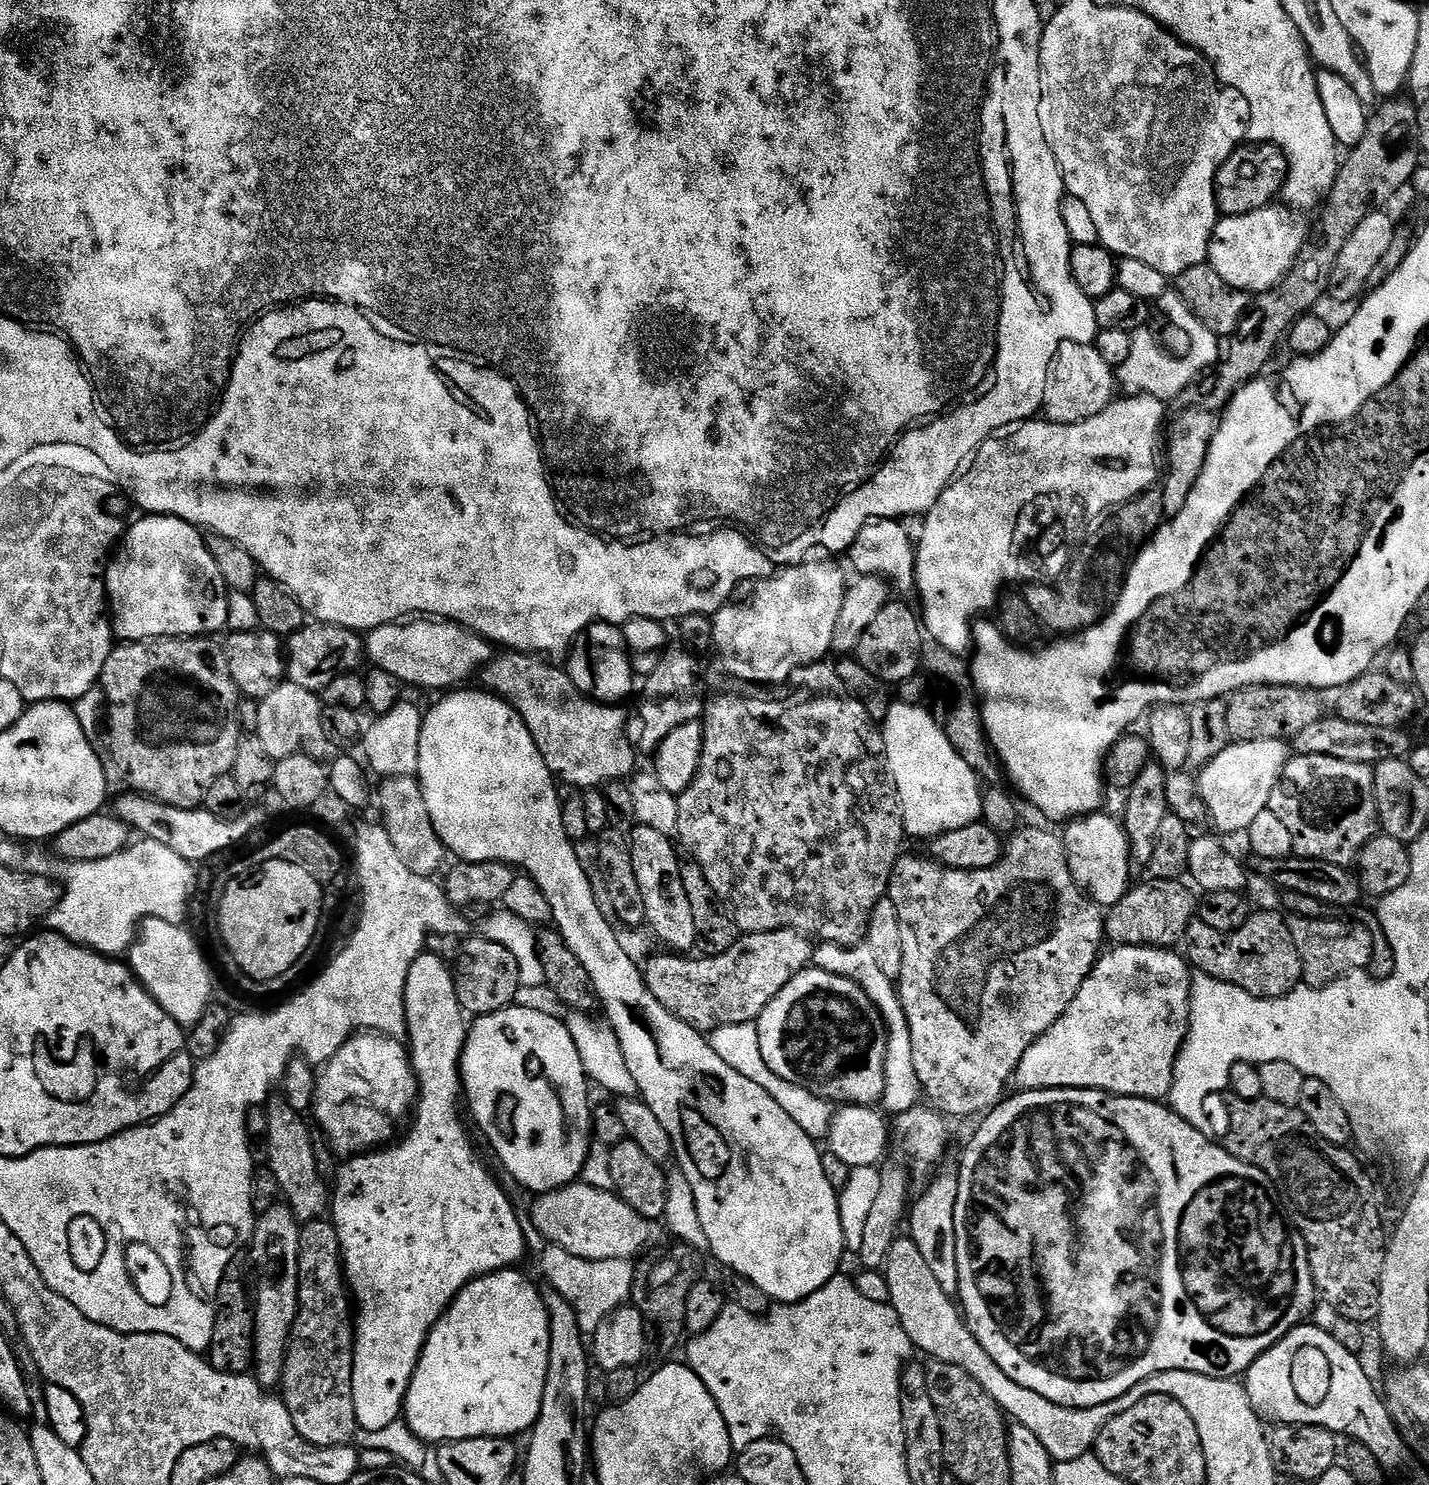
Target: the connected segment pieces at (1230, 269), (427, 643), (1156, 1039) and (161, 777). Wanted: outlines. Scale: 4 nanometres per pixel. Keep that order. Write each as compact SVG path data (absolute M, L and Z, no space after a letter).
M1269 206L1241 216L1217 219L1207 263L1225 282L1249 294L1268 292L1283 280L1304 249L1304 224L1287 207Z
M412 620L403 624L387 624L378 626L372 632L367 633L363 641L366 660L372 663L373 669L380 669L386 674L394 675L403 685L428 688L430 690L455 689L463 680L471 678L474 672L479 673L484 665L491 662L494 648L489 641L482 636L477 636L469 628L462 624L455 624L453 620Z
M1116 946L1111 949L1113 952L1105 951L1103 955L1097 959L1095 968L1092 973L1082 982L1082 986L1078 990L1078 994L1074 998L1074 1002L1070 1002L1070 1006L1063 1012L1056 1022L1044 1034L1039 1036L1033 1044L1028 1047L1026 1052L1022 1054L1022 1062L1018 1062L1016 1067L1016 1074L1014 1077L1015 1083L1020 1083L1019 1087L1024 1090L1031 1090L1034 1088L1097 1088L1099 1092L1113 1092L1116 1096L1133 1096L1134 1098L1146 1098L1147 1100L1163 1101L1168 1095L1168 1091L1172 1088L1172 1074L1173 1068L1176 1065L1176 1058L1180 1053L1180 1048L1184 1044L1185 1034L1188 1028L1188 998L1190 990L1192 989L1193 973L1190 971L1190 965L1179 951L1172 948L1147 948L1146 946Z
M165 638L155 642L124 642L113 647L110 658L106 658L106 666L102 670L98 684L104 689L106 713L108 712L108 748L112 751L112 760L125 780L127 787L142 796L151 796L175 808L198 808L204 803L206 790L214 786L218 778L229 775L234 766L234 758L238 754L238 746L242 739L240 732L240 701L242 695L236 688L234 678L224 657L223 647L215 644L212 638Z

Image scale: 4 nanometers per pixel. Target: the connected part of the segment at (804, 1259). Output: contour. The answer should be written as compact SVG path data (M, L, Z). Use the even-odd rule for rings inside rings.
M456 690L449 695L453 696L448 700L449 708L444 720L425 719L424 731L420 733L420 745L418 746L418 766L420 767L418 779L424 789L426 810L430 810L430 822L434 822L434 830L438 834L438 838L444 844L445 849L451 855L453 852L456 858L461 861L470 864L510 864L513 869L528 876L541 888L541 892L545 895L546 902L549 903L552 911L551 923L564 939L569 950L578 958L578 962L585 967L591 984L591 991L594 993L599 1007L604 1007L605 1017L603 1016L603 1019L621 1044L622 1057L626 1060L626 1067L630 1070L630 1075L636 1084L639 1099L643 1100L646 1106L650 1106L650 1110L654 1110L658 1122L662 1122L666 1134L670 1134L675 1163L680 1163L678 1172L685 1176L690 1190L693 1191L694 1202L697 1203L698 1208L698 1220L702 1222L711 1255L716 1256L718 1263L725 1264L729 1268L727 1270L729 1273L754 1282L754 1286L758 1286L758 1290L762 1290L762 1294L766 1294L769 1301L775 1302L777 1305L797 1304L800 1300L805 1300L810 1294L822 1290L822 1286L826 1286L826 1282L834 1279L841 1271L840 1259L846 1256L838 1189L830 1186L830 1178L826 1178L824 1156L822 1152L816 1149L817 1141L810 1134L806 1134L806 1130L802 1130L802 1126L798 1126L798 1122L794 1122L794 1118L790 1118L790 1114L786 1114L786 1110L782 1110L782 1106L778 1106L778 1102L774 1102L774 1098L770 1098L770 1094L766 1094L766 1090L762 1090L762 1086L758 1086L758 1082L750 1082L750 1078L746 1078L746 1074L738 1074L738 1070L734 1070L734 1066L726 1066L726 1062L722 1062L722 1058L718 1058L718 1054L714 1054L705 1033L696 1028L691 1028L686 1022L682 1022L682 1018L674 1018L674 1014L670 1014L670 1010L666 1010L666 1006L662 1006L662 1002L658 1002L658 998L654 998L654 994L650 994L650 990L644 981L643 971L638 967L638 964L632 961L631 954L624 949L623 942L616 937L616 932L612 929L613 921L606 915L605 909L598 899L598 892L593 881L592 884L588 881L588 876L584 873L583 866L580 865L580 856L576 853L575 846L568 841L570 832L562 822L557 781L554 779L552 771L546 766L526 722L522 722L519 714L506 701L498 696L493 696L487 690L479 690L480 692L460 691L464 690Z

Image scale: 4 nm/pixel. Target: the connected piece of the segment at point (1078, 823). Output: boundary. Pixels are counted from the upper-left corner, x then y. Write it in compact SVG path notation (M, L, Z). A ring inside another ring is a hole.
M1105 814L1079 817L1062 832L1064 849L1068 852L1068 866L1074 882L1088 899L1101 906L1117 904L1130 887L1128 870L1128 835L1119 819Z

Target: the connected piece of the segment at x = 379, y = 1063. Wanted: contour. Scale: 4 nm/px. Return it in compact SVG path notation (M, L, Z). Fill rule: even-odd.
M364 1030L352 1035L338 1050L338 1054L334 1054L334 1058L330 1058L319 1069L314 1113L316 1112L316 1120L324 1131L321 1132L323 1139L328 1141L333 1153L340 1155L341 1152L341 1157L351 1158L387 1145L391 1141L388 1139L397 1135L396 1123L413 1111L417 1095L416 1075L412 1073L412 1061L407 1047L391 1036Z

